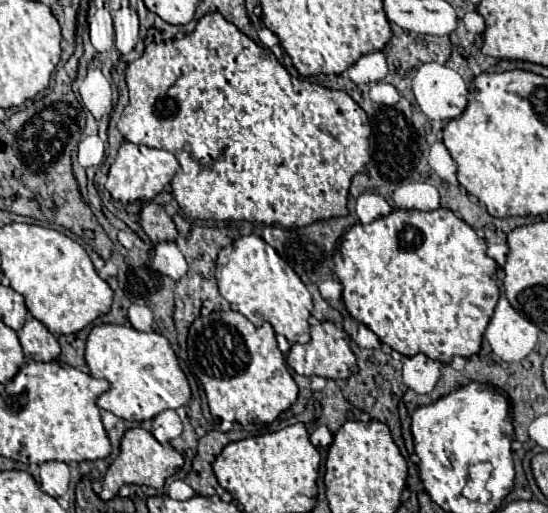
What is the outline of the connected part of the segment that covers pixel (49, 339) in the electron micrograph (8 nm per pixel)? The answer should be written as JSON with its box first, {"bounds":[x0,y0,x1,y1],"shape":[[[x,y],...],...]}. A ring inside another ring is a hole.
{"bounds":[18,316,60,362],"shape":[[[28,316],[24,328],[18,330],[18,338],[24,348],[24,356],[28,360],[52,362],[60,354],[58,340],[46,330],[46,326],[40,320],[36,320],[32,316]]]}

